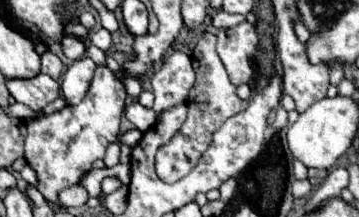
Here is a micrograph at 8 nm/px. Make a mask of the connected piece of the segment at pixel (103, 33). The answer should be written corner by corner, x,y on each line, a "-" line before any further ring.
100,27
100,29
92,31
90,39
92,39
92,45
100,47
102,51
108,51
108,49
110,49
110,43
112,43
112,37
110,37
110,33
108,33
108,31
104,29
104,27

